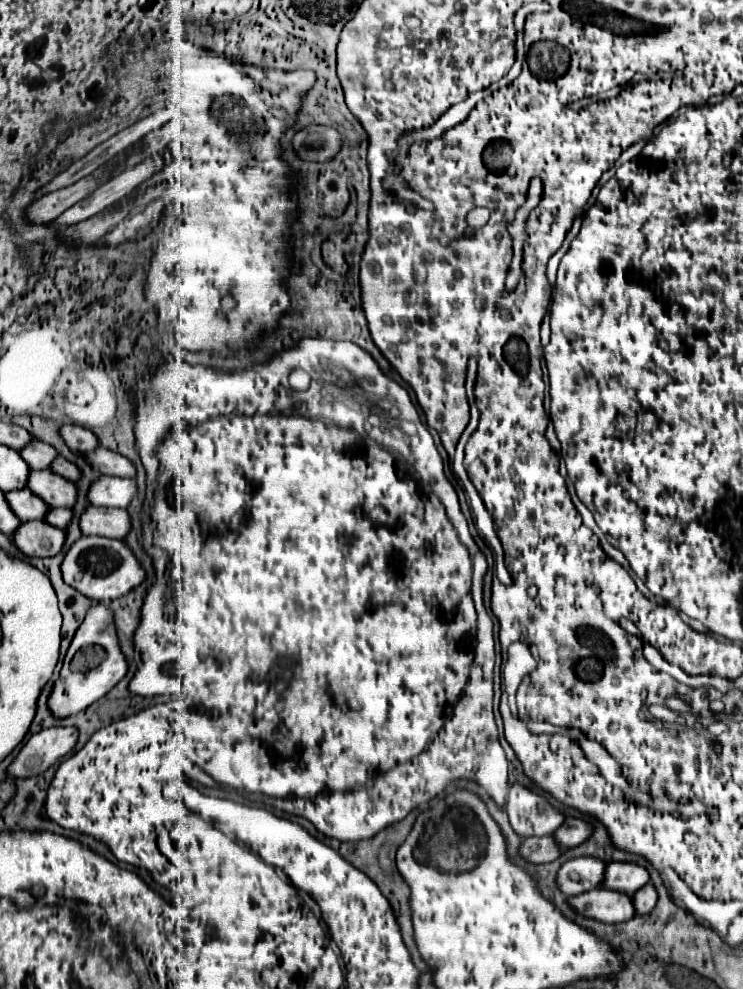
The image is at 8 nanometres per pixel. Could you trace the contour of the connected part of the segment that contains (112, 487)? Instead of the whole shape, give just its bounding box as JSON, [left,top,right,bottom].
[90,475,138,507]

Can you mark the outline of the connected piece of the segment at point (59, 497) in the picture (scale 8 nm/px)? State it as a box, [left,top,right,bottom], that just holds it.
[28,471,78,509]

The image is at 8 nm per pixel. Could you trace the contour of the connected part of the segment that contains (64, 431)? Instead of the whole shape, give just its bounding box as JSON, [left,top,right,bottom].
[60,425,100,453]

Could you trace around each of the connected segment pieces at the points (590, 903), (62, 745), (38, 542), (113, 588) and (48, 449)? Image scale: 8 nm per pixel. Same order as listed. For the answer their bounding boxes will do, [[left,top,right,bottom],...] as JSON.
[[568,887,636,923],[8,727,78,779],[14,521,66,557],[62,537,146,601],[20,441,58,469]]

